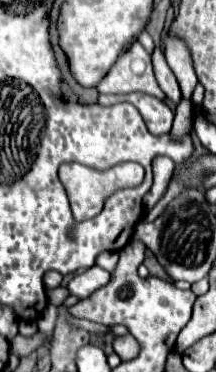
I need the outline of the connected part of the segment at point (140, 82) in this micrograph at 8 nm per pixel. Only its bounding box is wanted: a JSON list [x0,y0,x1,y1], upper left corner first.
[99,43,165,99]

